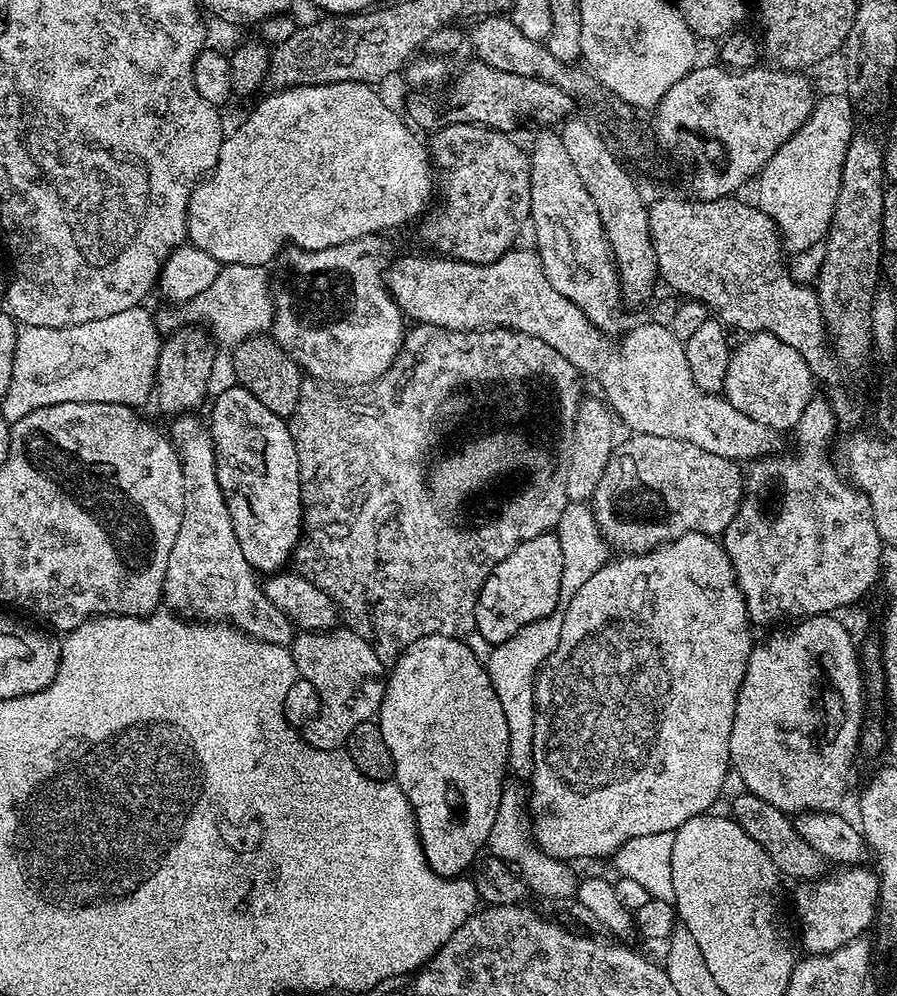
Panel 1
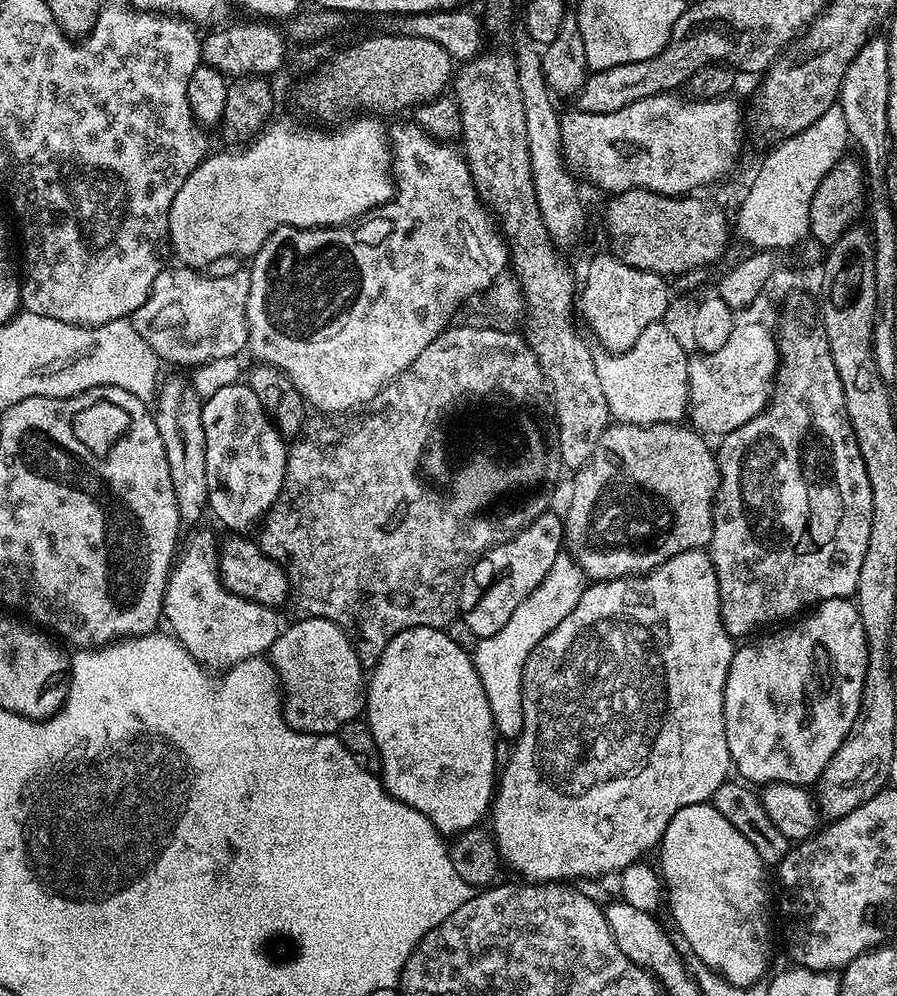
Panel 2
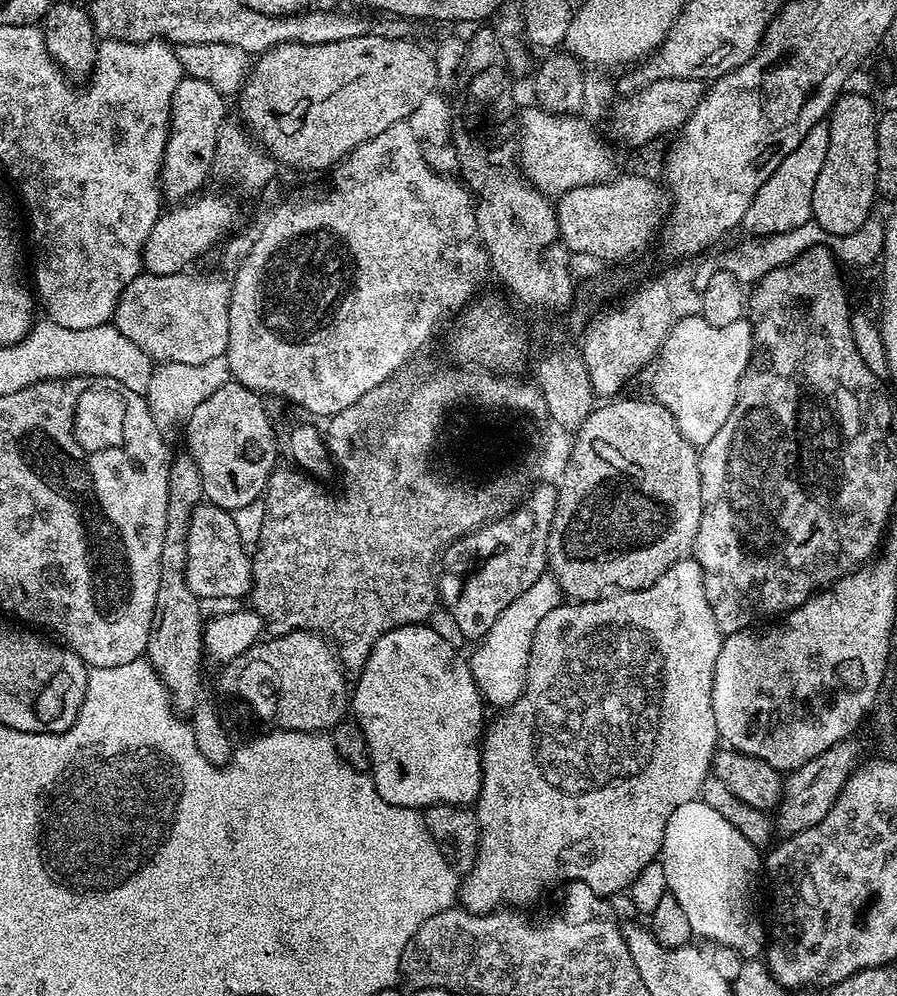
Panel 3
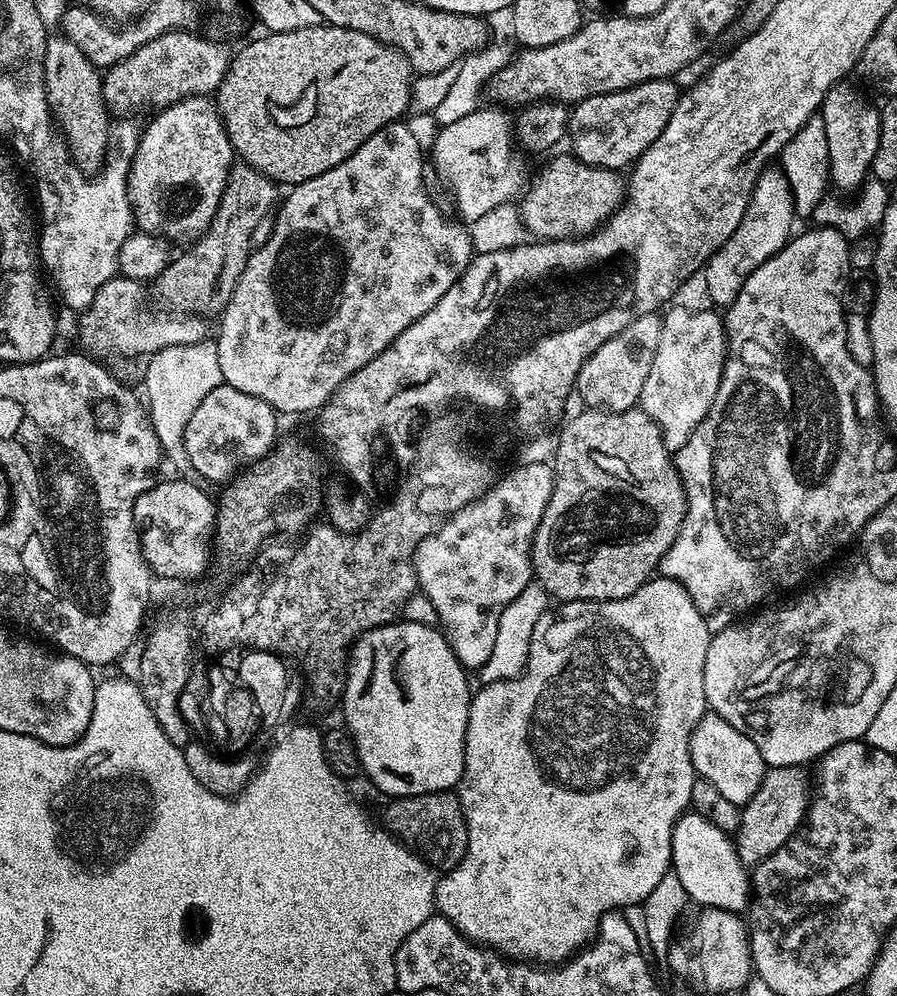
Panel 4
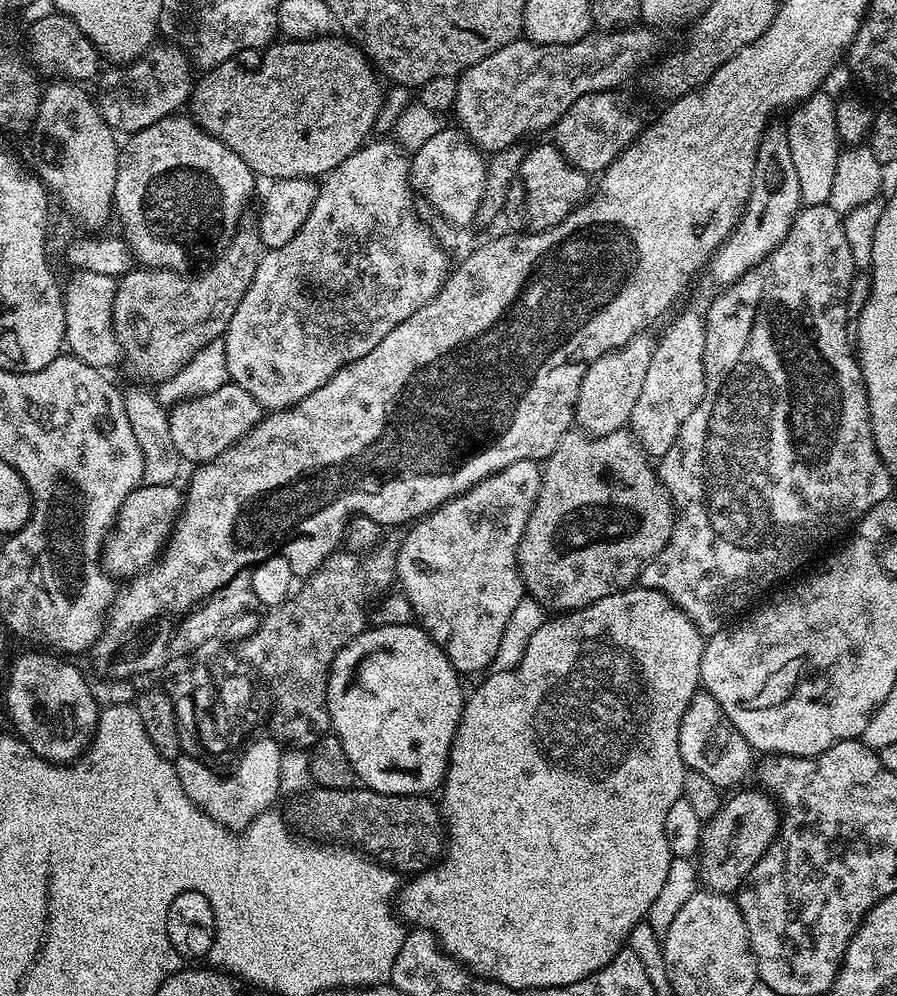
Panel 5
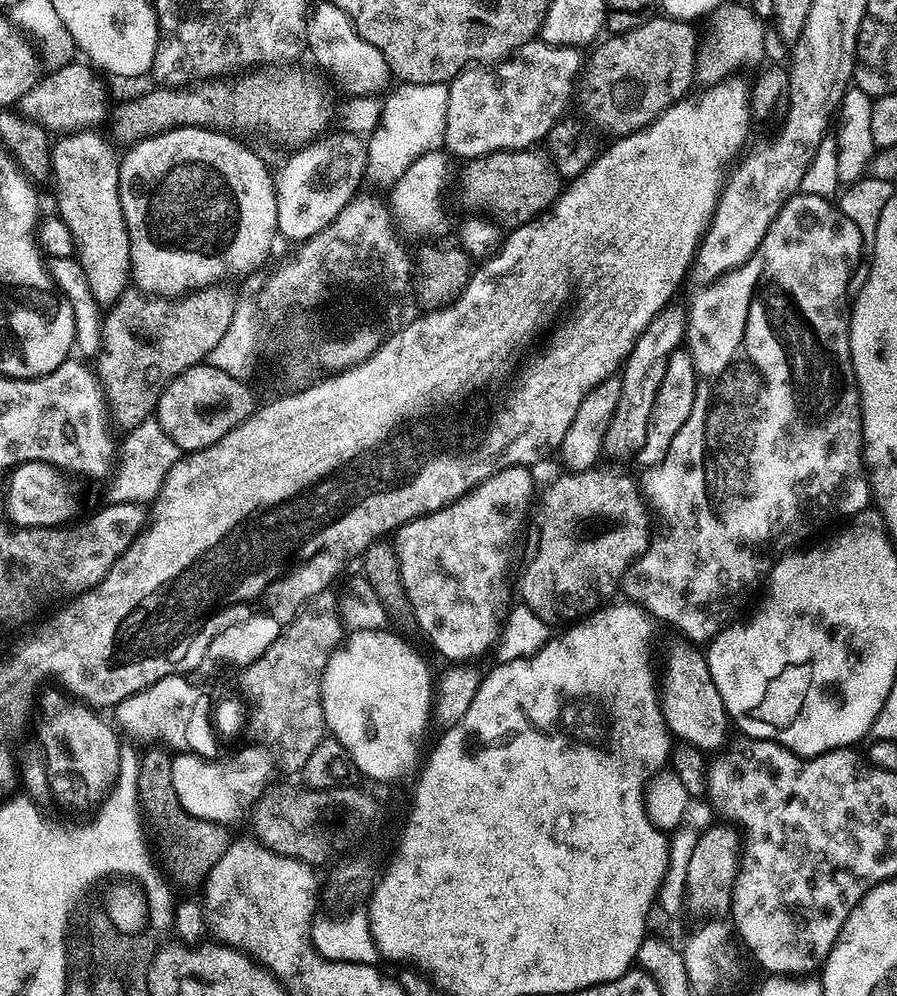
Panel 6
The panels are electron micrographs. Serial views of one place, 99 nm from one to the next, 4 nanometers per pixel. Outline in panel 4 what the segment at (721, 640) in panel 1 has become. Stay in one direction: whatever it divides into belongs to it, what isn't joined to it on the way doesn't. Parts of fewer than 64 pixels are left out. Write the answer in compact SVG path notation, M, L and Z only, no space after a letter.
M662 575L647 580L642 587L634 590L634 594L630 594L621 600L565 600L557 603L551 610L544 612L542 618L538 618L538 626L534 626L534 634L530 638L530 654L522 675L517 680L503 680L502 682L485 684L473 691L472 705L468 711L468 725L466 726L464 769L458 785L462 814L466 818L468 841L462 862L458 862L458 866L447 869L437 879L435 911L439 915L447 918L473 944L493 949L516 962L531 962L536 966L559 966L565 960L575 956L595 937L596 930L600 927L600 920L607 912L644 904L650 893L658 886L658 882L662 881L663 876L672 867L672 831L677 820L689 811L692 802L692 787L698 779L690 758L690 738L694 734L694 726L698 726L700 719L709 711L706 686L704 685L704 671L706 670L706 650L710 646L712 637L713 633L709 632L702 614L698 614L698 606L694 606L690 594L686 594L686 590L678 582Z

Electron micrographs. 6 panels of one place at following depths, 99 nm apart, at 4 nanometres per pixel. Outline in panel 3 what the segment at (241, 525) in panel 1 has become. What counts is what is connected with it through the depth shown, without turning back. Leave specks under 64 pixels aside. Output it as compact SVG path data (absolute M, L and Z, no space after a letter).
M230 382L226 386L222 386L222 390L210 394L210 398L206 398L186 419L186 426L188 426L186 452L197 464L198 474L201 475L204 487L203 499L207 503L225 508L227 512L233 514L239 513L239 508L250 507L255 500L257 503L263 497L268 487L268 479L272 477L277 467L278 451L273 417L268 416L263 402L265 403L261 393L251 392L246 386Z

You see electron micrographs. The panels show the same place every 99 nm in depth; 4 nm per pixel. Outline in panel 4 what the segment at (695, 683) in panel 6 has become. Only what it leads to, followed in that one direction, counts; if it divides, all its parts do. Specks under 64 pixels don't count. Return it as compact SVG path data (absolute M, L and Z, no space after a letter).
M709 711L694 726L694 734L690 738L690 758L699 779L710 782L730 802L743 806L758 794L764 781L766 765L758 746L742 734L742 730L734 730L726 718L717 712Z

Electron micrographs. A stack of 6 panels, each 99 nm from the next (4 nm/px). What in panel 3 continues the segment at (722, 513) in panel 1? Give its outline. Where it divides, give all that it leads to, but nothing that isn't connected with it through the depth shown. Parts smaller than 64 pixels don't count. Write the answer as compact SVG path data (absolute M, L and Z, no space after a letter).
M612 398L601 403L604 404L601 408L600 405L593 407L592 413L585 418L579 428L575 429L569 464L566 466L565 476L558 485L554 522L550 522L547 571L558 582L561 593L572 602L598 600L609 594L642 590L646 586L658 582L658 578L662 578L662 574L666 574L666 570L670 570L670 566L674 566L691 553L692 544L698 534L698 522L702 520L702 484L700 482L698 449L690 442L686 442L686 438L678 430L678 424L674 422L674 418L670 414L670 410L666 410L666 406L657 404L651 398L645 398L645 400L624 399Z

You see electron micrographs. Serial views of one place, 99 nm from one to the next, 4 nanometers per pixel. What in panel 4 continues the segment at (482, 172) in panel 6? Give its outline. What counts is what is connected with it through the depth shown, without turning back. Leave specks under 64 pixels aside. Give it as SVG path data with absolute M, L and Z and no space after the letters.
M572 154L555 156L533 180L531 177L518 204L520 220L537 241L589 236L620 207L626 196L625 181L615 171L583 164Z

